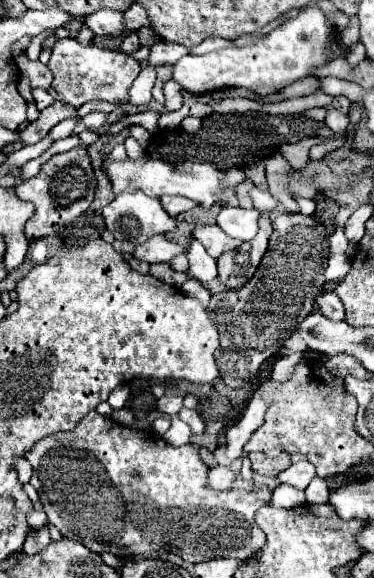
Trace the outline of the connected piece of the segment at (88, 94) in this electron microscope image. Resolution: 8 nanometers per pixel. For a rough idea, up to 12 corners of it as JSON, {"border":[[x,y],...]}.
{"border":[[60,39],[48,67],[72,107],[128,99],[140,63]]}

